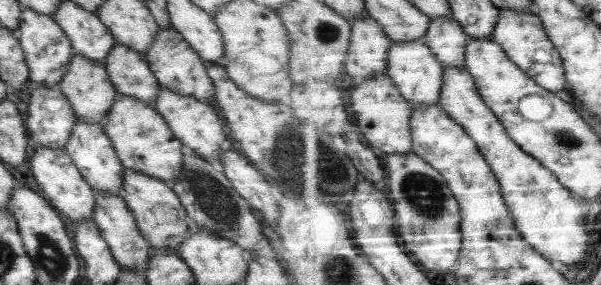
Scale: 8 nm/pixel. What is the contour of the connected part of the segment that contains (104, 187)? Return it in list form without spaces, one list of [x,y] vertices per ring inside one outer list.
[[[83,119],[75,120],[72,133],[66,141],[66,154],[83,175],[86,183],[99,193],[120,195],[123,193],[123,165],[113,149],[110,138],[106,135],[103,124],[86,123]]]

